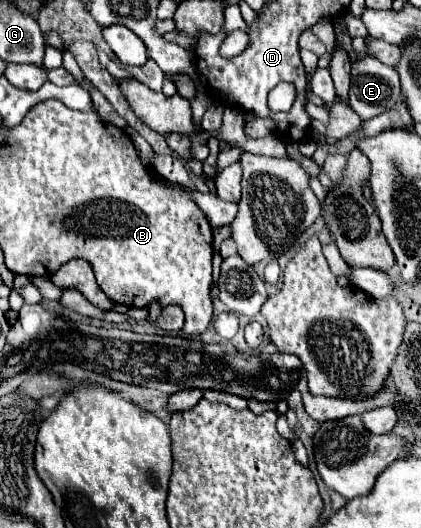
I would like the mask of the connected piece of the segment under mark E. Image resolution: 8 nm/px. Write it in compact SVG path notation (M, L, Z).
M365 56L351 64L349 106L369 120L389 108L401 98L399 74L395 68L385 66L375 56Z

